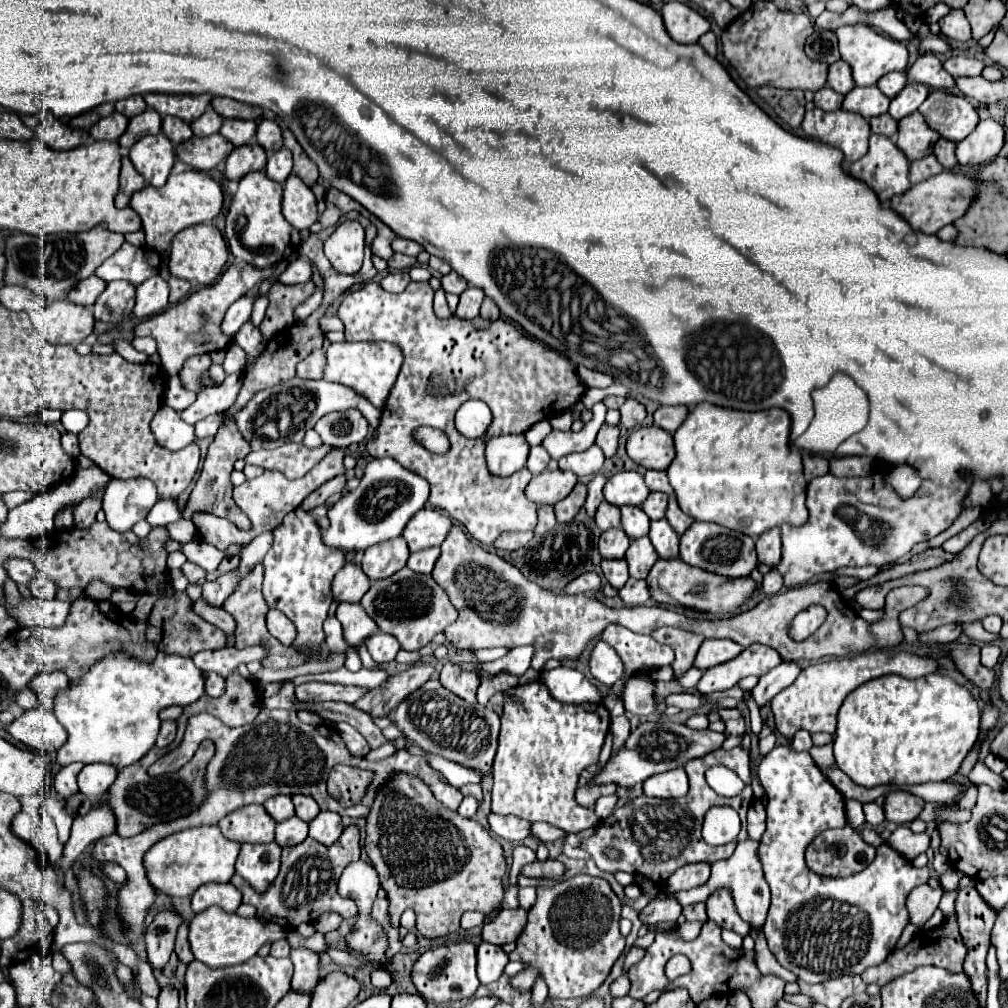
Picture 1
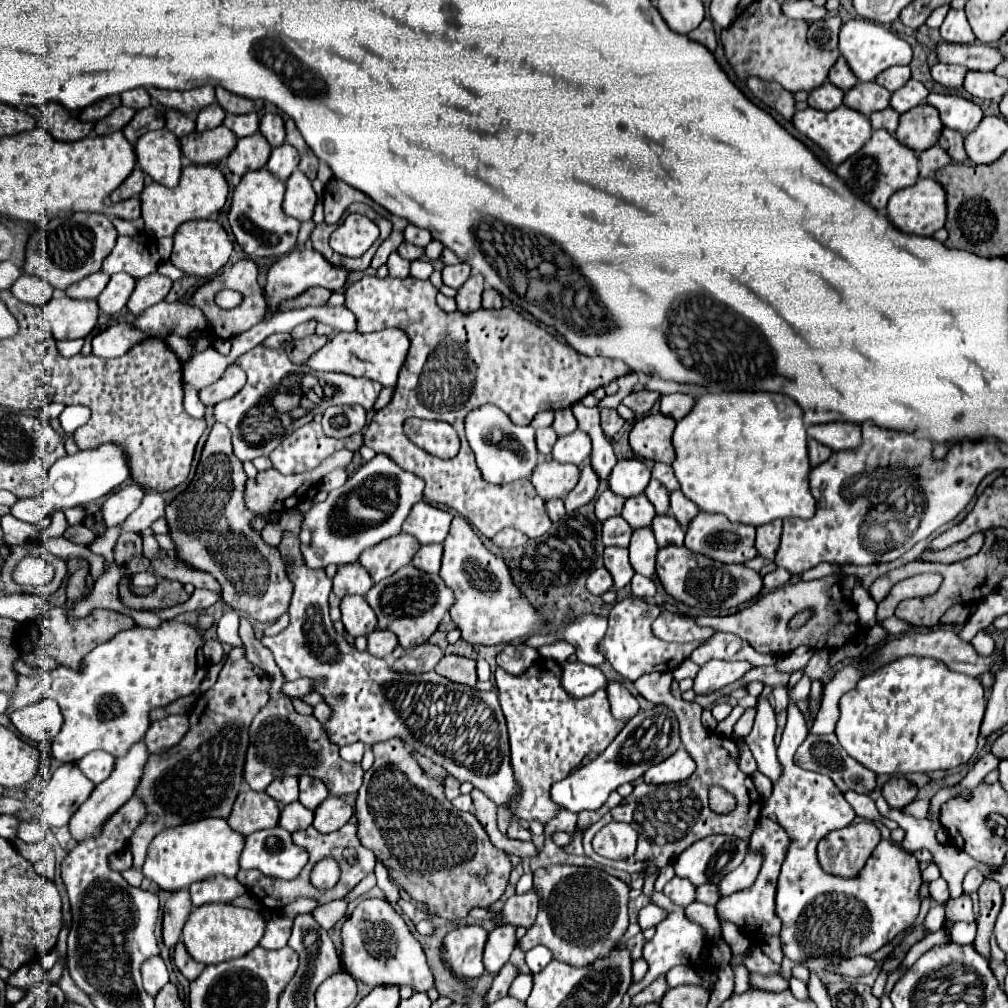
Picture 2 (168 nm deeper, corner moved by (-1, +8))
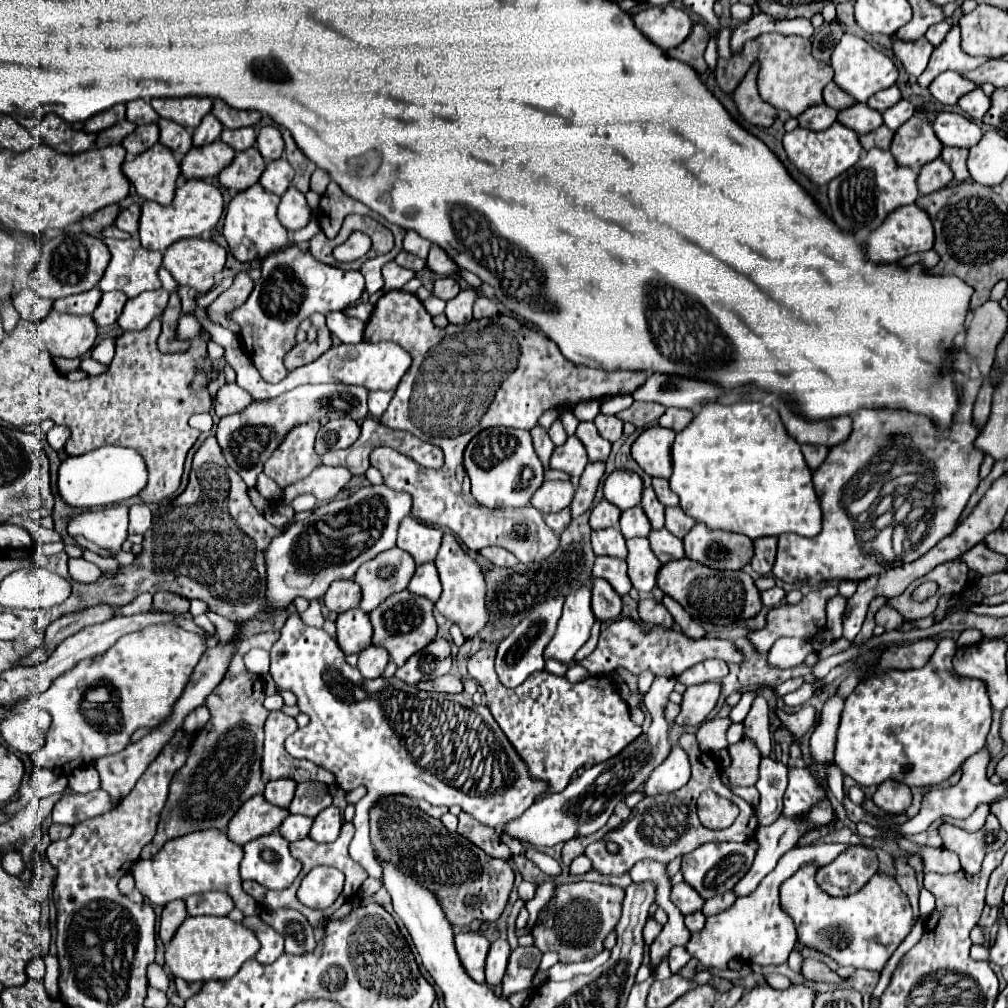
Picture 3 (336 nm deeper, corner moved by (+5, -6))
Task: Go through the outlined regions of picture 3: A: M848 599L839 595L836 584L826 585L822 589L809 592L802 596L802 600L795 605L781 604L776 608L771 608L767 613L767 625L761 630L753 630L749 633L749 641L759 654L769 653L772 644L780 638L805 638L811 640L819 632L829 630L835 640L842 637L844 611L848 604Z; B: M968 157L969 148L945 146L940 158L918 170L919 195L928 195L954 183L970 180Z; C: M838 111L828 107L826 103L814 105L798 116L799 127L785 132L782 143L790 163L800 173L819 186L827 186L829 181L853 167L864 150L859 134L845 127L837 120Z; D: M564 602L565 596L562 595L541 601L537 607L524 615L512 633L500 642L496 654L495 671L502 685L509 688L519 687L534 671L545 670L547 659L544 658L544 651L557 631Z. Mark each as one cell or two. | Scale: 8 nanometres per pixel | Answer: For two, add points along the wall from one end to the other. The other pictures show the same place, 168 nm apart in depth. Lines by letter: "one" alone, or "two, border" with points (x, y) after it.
A: two, border (838, 594), (833, 596), (825, 605), (825, 628)
B: two, border (938, 158), (949, 167), (955, 182)
C: two, border (837, 120), (824, 130), (810, 130), (799, 126)
D: one

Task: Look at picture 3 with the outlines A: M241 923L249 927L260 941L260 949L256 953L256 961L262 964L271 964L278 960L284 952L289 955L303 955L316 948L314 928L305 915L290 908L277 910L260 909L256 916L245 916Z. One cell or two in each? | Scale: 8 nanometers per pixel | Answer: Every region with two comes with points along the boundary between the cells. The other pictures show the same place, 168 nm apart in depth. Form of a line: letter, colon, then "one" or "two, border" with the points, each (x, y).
A: two, border (258, 913), (265, 922), (282, 936), (284, 939), (283, 949), (285, 951)

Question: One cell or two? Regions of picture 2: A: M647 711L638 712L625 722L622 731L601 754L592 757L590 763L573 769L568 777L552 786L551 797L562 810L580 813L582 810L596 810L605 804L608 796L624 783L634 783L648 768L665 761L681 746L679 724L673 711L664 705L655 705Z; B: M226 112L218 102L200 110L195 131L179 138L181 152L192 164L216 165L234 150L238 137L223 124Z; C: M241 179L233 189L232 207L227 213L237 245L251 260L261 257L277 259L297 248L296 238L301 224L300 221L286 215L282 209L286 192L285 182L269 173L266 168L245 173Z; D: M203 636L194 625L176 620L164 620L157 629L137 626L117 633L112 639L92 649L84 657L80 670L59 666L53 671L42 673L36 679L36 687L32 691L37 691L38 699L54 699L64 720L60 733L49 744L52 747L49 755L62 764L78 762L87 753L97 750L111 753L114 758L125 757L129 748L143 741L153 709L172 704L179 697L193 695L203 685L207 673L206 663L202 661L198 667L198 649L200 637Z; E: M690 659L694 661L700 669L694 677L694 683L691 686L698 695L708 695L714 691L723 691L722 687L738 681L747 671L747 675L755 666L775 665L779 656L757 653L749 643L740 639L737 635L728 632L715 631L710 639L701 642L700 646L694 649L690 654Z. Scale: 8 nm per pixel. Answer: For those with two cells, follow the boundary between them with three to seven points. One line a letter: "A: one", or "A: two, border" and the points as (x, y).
A: one
B: two, border (223, 124), (202, 131), (195, 131)
C: one
D: one
E: two, border (700, 666), (713, 658), (729, 661), (747, 660), (754, 666)

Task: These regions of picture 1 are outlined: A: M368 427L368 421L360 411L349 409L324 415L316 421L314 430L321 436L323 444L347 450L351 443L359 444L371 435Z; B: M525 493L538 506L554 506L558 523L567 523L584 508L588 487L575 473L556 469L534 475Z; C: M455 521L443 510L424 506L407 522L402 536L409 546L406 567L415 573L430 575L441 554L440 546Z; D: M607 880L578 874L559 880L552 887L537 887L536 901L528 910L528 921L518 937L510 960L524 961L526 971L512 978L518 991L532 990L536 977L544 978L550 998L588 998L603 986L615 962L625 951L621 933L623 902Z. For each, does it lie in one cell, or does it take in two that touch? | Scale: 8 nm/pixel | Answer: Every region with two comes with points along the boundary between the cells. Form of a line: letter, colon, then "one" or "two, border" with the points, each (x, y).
A: one
B: two, border (580, 480), (574, 485), (570, 493), (553, 505)
C: two, border (439, 547), (431, 546), (410, 552)
D: one

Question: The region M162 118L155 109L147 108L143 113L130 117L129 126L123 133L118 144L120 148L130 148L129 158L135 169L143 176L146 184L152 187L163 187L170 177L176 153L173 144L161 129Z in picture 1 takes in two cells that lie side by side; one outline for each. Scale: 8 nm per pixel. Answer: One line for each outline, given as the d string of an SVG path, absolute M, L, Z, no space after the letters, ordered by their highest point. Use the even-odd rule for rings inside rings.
M147 108L143 113L130 117L129 126L118 139L118 144L120 148L131 148L142 137L162 132L161 125L162 118L159 113L155 109Z
M160 132L142 137L133 144L129 158L148 186L163 187L170 177L176 153L169 138Z

